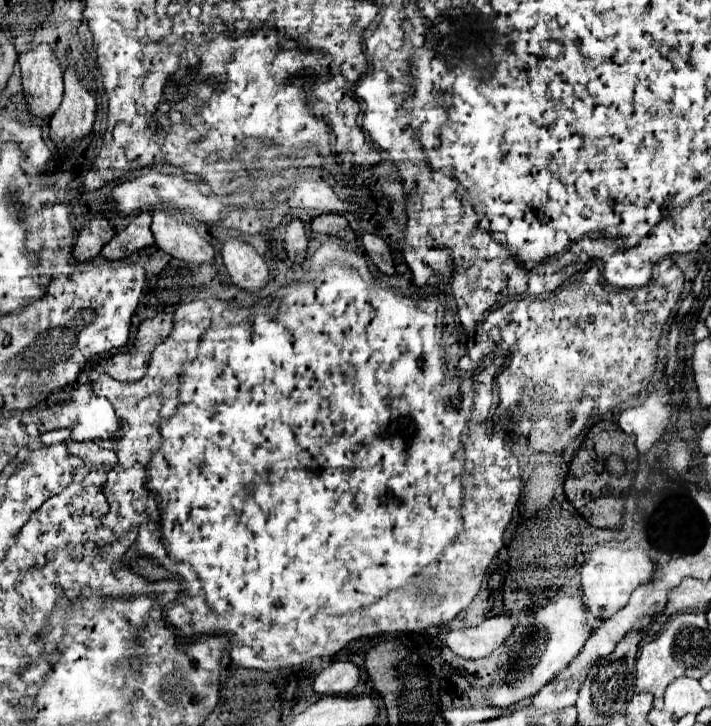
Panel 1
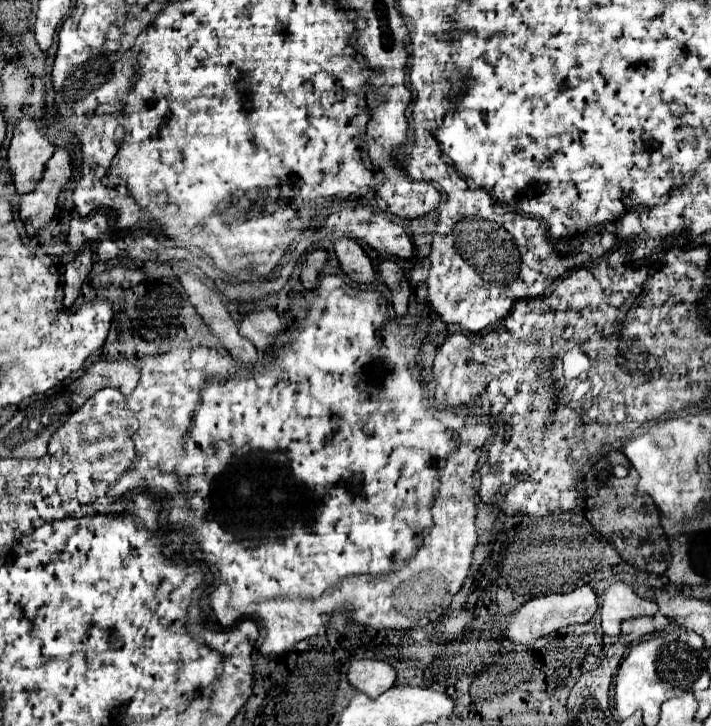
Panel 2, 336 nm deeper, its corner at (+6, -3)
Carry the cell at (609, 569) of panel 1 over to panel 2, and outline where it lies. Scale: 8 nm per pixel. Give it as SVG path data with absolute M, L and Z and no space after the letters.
M611 581L601 595L601 627L607 635L619 635L621 621L629 617L655 615L657 605L647 599L639 599L639 595L625 581Z

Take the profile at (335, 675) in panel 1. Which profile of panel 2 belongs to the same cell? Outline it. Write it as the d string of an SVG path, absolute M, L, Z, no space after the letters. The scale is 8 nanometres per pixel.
M359 659L359 661L351 661L347 681L355 689L371 697L377 697L395 685L395 669L385 661Z

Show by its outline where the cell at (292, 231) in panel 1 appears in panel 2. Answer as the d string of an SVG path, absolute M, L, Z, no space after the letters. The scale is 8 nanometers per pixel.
M317 249L317 251L309 251L307 259L301 265L301 283L307 289L313 289L317 285L317 275L321 273L323 263L327 261L327 251L325 249Z

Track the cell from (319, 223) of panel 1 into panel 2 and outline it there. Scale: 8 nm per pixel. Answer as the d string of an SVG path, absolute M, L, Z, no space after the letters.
M349 237L335 241L335 255L339 259L341 269L357 283L371 283L375 279L375 271L371 259L365 255L361 245Z

